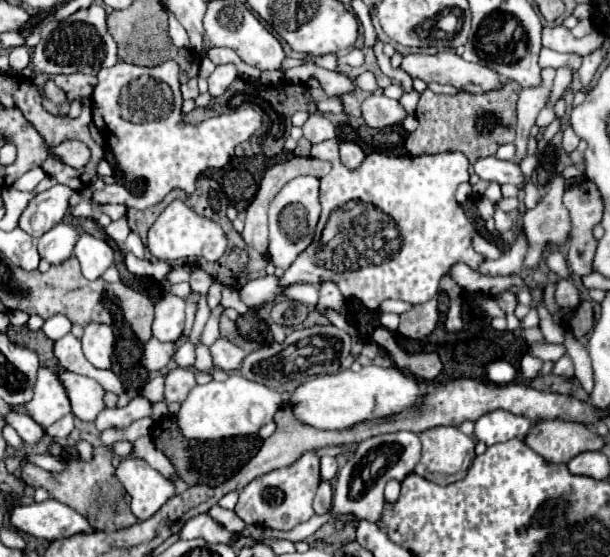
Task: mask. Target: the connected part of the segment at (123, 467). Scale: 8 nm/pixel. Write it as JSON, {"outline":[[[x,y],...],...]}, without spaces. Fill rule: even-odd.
{"outline":[[[122,459],[116,469],[116,477],[130,493],[132,513],[140,521],[152,517],[176,493],[176,483],[152,469],[144,459]]]}

